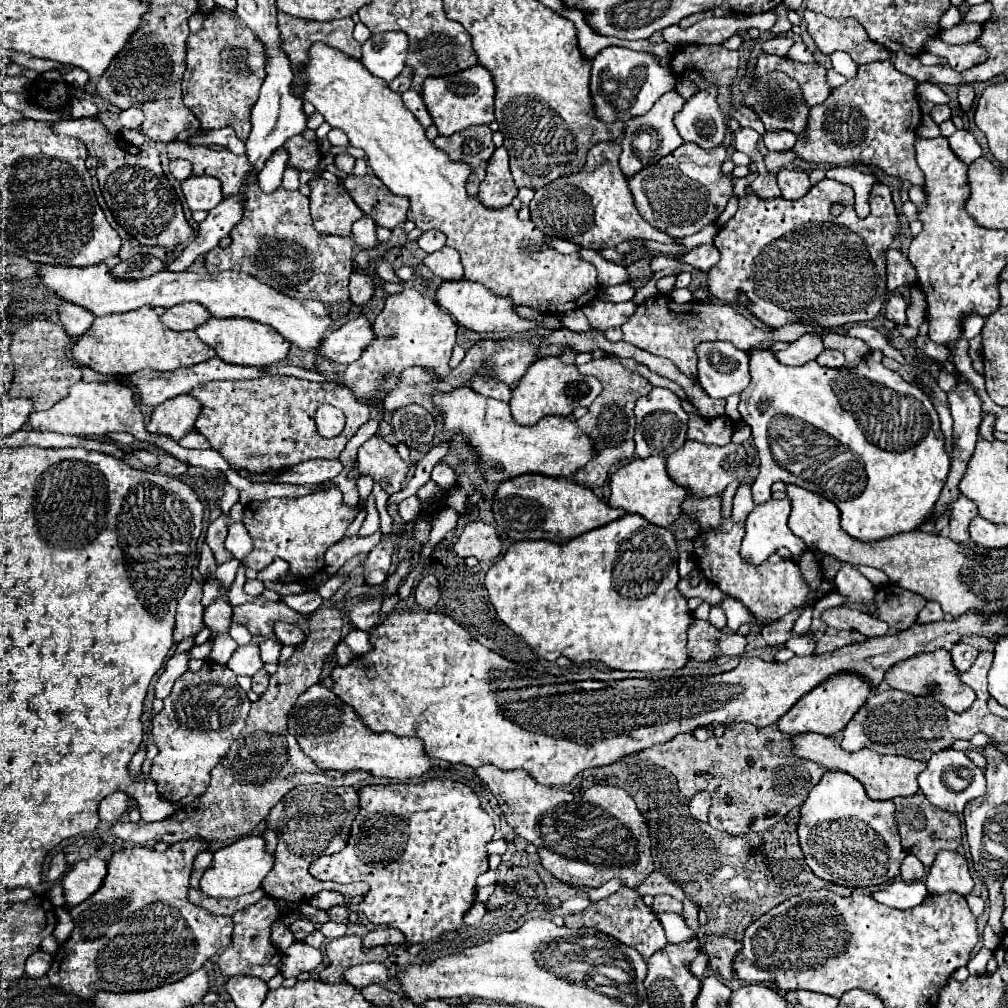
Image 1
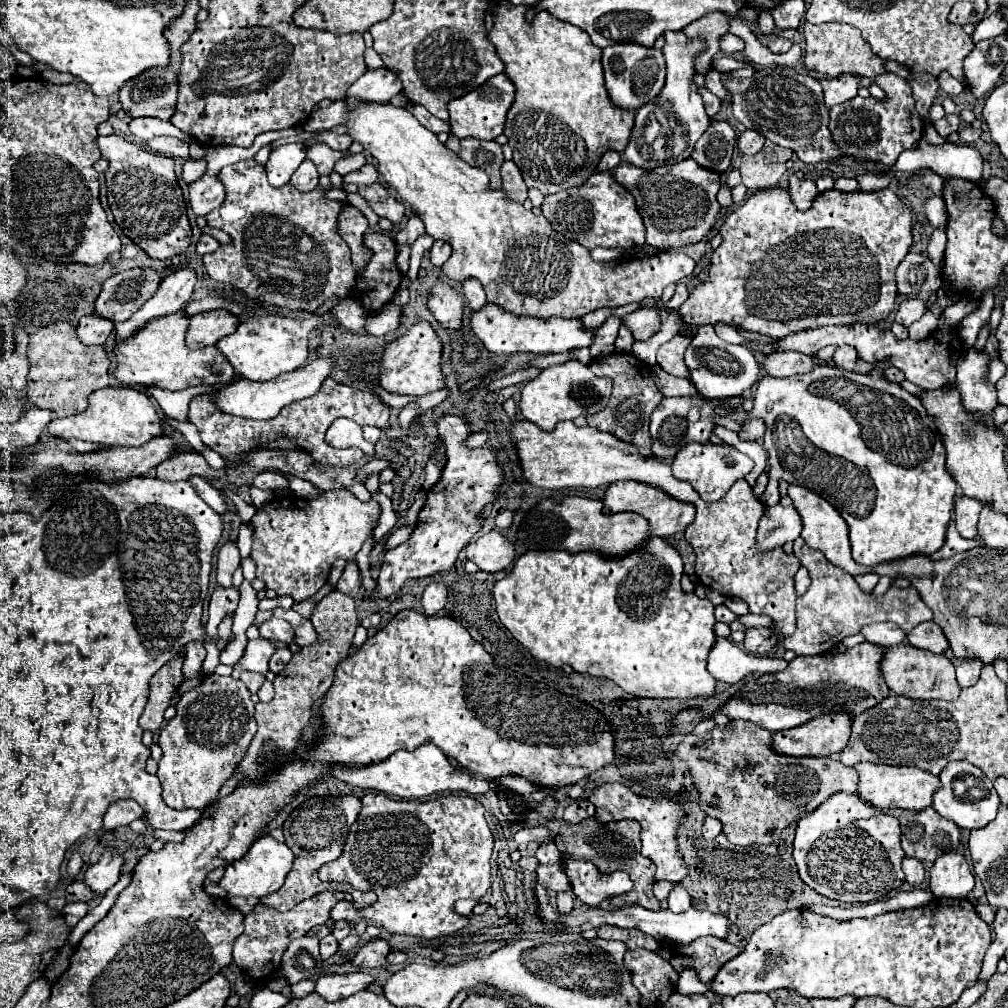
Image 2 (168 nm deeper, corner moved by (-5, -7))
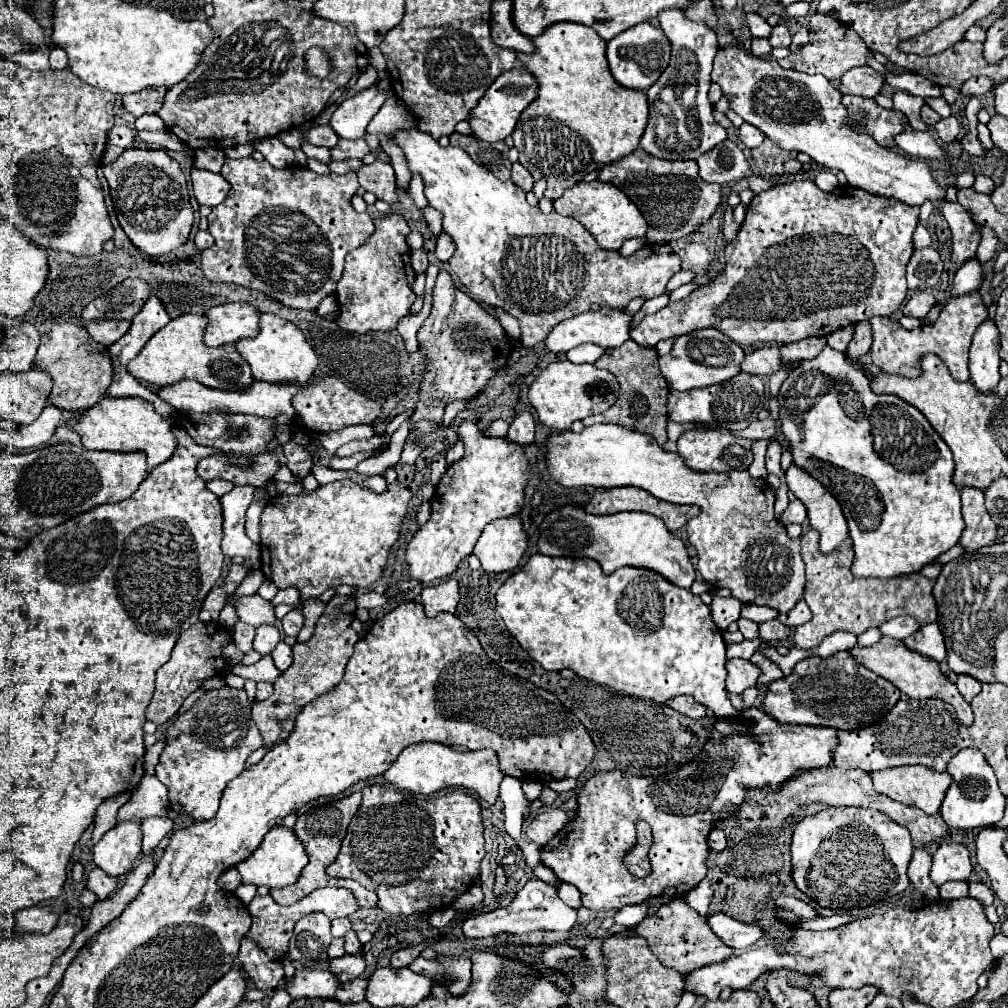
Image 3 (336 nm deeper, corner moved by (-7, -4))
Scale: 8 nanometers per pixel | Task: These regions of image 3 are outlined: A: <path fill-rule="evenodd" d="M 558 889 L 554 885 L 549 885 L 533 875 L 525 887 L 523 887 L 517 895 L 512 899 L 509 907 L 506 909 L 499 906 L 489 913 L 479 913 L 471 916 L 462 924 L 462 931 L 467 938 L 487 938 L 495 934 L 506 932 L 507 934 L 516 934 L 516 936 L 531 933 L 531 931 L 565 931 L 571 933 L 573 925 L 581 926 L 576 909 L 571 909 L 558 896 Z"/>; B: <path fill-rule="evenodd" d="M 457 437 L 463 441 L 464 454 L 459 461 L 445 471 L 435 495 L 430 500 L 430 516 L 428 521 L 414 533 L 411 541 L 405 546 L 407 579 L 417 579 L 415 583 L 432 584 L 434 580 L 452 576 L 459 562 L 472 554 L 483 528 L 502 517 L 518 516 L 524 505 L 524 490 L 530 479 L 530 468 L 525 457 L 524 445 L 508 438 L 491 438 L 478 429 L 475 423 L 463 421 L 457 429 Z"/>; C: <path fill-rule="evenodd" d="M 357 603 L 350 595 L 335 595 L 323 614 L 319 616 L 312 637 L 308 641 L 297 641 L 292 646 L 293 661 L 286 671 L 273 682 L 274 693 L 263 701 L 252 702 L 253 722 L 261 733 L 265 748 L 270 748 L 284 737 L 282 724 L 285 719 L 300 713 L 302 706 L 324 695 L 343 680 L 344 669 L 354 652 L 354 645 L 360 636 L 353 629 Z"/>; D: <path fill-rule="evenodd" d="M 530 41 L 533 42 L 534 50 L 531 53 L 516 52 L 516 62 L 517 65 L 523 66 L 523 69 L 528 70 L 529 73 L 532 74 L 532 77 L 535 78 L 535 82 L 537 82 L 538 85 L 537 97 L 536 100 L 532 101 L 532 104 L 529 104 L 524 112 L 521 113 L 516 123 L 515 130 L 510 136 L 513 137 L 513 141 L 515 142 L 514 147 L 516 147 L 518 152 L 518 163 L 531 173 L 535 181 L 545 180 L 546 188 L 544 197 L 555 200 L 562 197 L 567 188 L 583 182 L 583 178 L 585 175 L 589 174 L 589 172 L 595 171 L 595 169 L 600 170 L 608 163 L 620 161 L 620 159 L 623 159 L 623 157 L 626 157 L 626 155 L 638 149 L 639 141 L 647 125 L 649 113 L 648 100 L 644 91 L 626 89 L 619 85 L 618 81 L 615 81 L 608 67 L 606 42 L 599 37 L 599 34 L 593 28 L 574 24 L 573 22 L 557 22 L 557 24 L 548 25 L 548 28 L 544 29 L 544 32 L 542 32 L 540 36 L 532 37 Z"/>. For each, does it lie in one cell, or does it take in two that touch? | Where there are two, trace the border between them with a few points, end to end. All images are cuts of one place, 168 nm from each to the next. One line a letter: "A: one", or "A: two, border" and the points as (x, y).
A: one
B: one
C: one
D: one

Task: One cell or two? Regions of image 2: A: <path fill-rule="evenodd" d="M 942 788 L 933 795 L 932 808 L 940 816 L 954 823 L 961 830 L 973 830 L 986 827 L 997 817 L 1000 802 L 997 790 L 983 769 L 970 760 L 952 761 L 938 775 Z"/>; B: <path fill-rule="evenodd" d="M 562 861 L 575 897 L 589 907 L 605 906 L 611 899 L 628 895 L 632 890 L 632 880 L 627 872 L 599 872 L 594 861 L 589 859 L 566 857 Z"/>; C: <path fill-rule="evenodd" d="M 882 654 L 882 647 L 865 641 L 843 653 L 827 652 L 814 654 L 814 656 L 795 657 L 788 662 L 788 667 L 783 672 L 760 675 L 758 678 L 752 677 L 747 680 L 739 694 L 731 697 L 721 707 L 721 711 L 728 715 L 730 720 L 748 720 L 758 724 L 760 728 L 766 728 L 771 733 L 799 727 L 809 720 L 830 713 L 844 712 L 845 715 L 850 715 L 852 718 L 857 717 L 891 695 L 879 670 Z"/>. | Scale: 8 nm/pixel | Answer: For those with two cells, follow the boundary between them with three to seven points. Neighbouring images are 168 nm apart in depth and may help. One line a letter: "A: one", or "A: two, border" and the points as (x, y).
A: one
B: one
C: one

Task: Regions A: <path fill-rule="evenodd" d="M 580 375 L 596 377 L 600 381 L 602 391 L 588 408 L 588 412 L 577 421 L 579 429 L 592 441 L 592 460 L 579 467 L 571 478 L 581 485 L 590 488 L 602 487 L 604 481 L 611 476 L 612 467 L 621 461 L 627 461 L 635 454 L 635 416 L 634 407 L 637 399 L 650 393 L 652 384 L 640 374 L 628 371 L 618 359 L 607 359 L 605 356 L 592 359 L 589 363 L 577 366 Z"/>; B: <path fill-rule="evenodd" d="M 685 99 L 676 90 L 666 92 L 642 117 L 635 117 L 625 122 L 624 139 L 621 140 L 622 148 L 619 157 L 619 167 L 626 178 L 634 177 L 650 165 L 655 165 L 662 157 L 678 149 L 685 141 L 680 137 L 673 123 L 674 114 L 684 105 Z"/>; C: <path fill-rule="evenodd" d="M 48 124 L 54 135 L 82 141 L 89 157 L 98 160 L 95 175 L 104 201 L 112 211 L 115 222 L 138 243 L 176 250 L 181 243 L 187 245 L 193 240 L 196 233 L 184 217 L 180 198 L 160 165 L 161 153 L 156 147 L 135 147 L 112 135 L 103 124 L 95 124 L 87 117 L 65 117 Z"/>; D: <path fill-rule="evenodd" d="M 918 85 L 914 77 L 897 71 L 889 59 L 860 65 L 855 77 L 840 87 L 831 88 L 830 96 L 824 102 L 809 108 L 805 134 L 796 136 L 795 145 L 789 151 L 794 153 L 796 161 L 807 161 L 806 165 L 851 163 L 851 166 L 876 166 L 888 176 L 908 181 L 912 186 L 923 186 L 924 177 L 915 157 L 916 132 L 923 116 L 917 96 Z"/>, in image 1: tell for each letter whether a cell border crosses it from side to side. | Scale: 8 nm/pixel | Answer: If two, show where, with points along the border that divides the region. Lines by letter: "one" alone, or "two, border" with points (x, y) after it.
A: one
B: one
C: one
D: one

